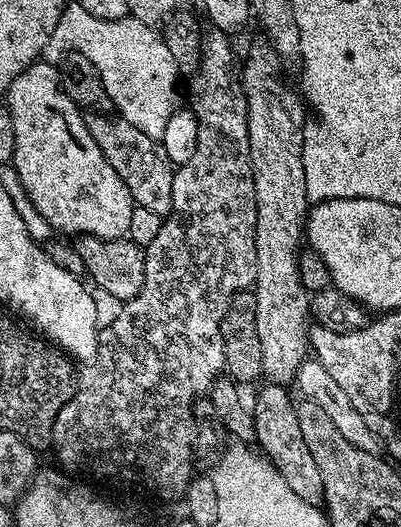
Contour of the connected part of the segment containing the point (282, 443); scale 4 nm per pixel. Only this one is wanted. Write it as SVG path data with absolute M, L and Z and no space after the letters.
M265 384L265 387L258 392L257 399L251 402L253 423L255 424L255 442L260 453L268 458L269 463L279 472L279 476L283 476L283 480L287 480L287 488L291 488L291 492L295 492L295 496L299 496L299 500L307 500L307 504L312 506L321 506L325 497L323 496L323 480L319 477L319 467L315 465L315 459L311 456L311 452L307 452L307 443L303 441L297 406L295 401L293 402L294 395L292 393L289 395L285 390L288 389L281 384Z

